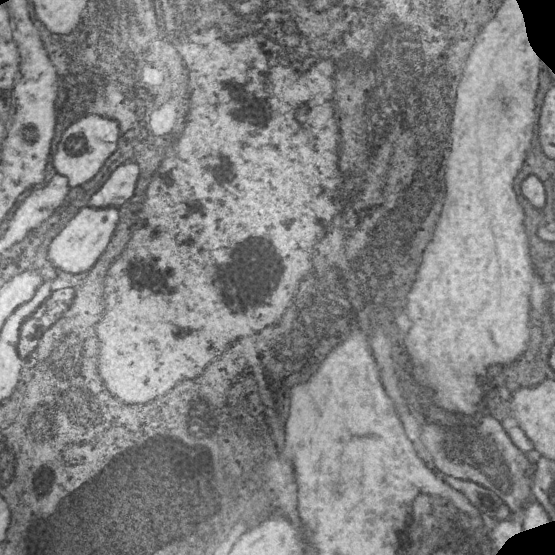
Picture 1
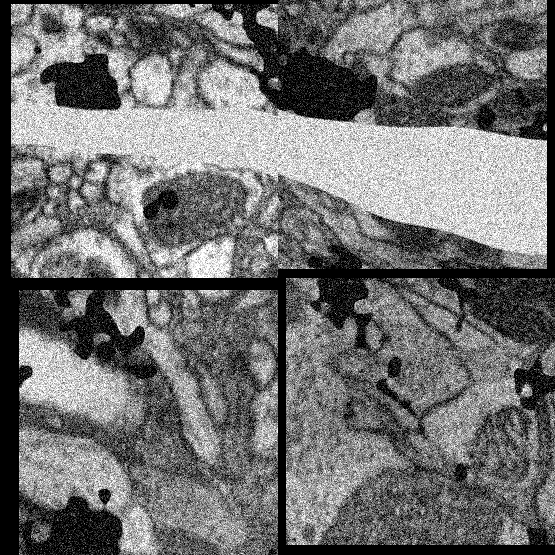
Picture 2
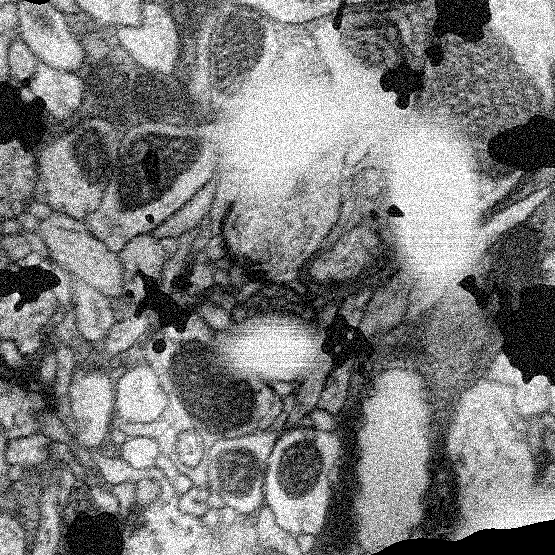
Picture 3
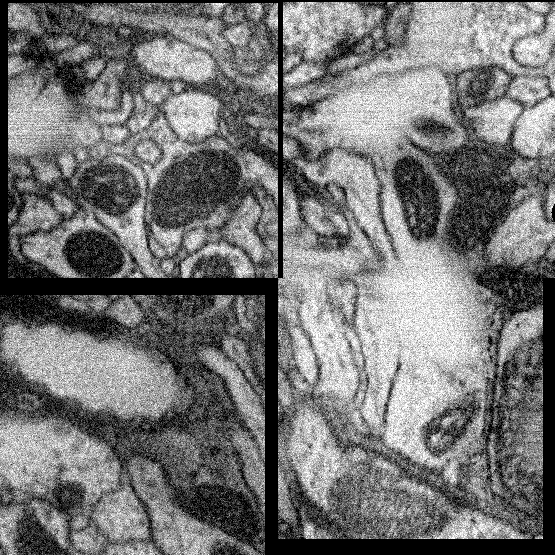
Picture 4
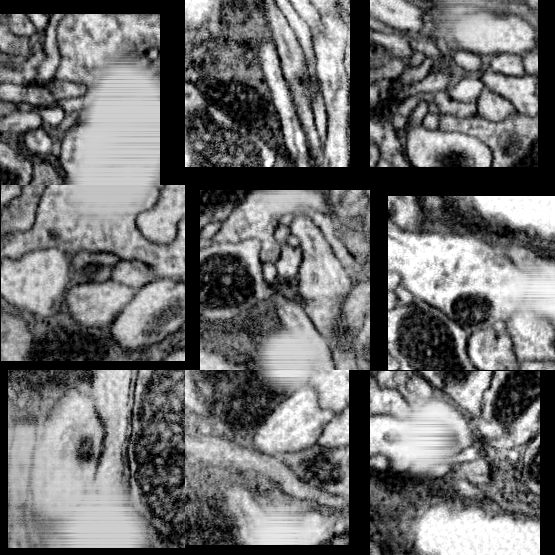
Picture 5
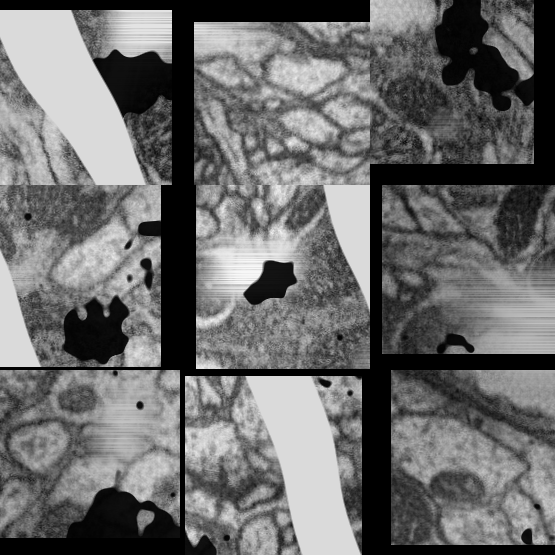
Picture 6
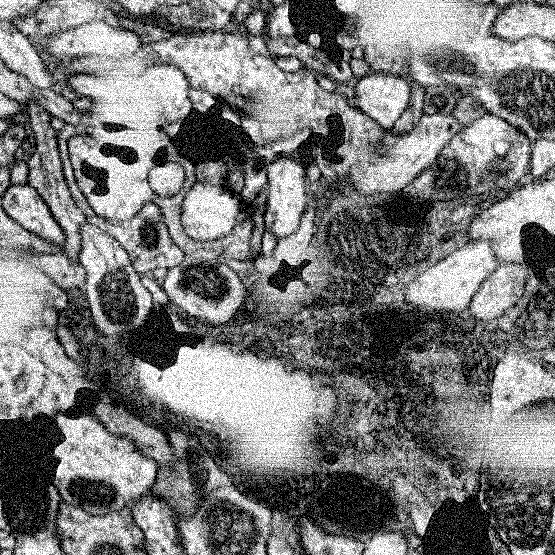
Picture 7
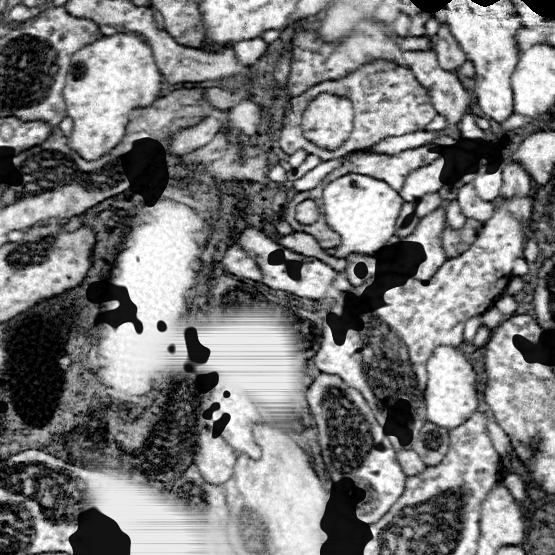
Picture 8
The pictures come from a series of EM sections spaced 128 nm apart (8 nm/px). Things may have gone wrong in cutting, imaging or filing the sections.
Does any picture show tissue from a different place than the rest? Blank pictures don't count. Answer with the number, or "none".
1

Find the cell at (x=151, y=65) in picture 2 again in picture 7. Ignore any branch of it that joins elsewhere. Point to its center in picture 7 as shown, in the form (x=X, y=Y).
(x=168, y=85)

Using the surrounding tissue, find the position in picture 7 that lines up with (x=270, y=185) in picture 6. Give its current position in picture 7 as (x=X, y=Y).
(x=281, y=176)

